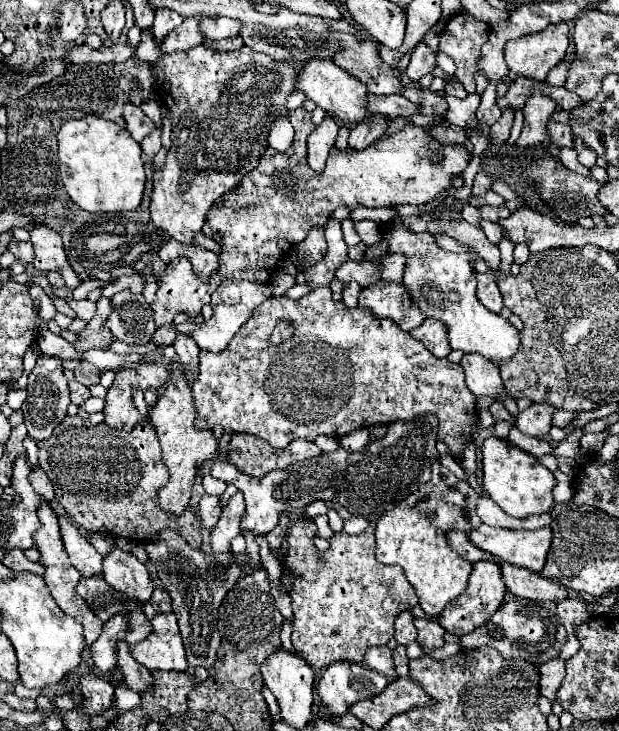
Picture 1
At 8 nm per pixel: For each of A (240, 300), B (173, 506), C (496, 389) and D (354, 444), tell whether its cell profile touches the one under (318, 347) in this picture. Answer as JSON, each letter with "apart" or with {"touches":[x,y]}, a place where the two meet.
{"A":{"touches":[238,329]},"B":{"touches":[195,411]},"C":{"touches":[465,381]},"D":{"touches":[354,431]}}

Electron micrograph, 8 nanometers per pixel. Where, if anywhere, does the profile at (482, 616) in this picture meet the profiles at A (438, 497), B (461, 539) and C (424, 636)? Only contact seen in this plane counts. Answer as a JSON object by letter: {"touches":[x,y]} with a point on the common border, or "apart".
{"A":{"touches":[460,594]},"B":{"touches":[483,559]},"C":{"touches":[440,624]}}

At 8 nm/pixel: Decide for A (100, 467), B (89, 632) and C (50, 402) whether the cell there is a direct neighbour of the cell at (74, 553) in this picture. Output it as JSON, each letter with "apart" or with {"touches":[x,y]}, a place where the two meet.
{"A":{"touches":[81,528]},"B":{"touches":[65,549]},"C":"apart"}

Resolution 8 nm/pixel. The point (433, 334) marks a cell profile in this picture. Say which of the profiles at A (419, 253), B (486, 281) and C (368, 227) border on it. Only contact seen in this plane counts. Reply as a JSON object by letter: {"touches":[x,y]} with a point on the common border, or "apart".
{"A":{"touches":[445,326]},"B":"apart","C":"apart"}

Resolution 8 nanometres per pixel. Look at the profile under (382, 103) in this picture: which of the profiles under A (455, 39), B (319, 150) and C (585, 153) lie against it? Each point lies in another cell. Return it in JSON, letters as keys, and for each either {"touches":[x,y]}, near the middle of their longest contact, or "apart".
{"A":"apart","B":"apart","C":"apart"}

